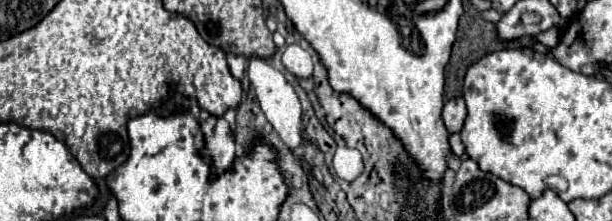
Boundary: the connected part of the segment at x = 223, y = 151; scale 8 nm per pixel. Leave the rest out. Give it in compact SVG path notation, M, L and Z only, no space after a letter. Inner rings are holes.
M209 117L201 125L203 147L199 155L209 159L209 179L225 173L225 169L235 159L235 141L227 131L227 121L223 117Z

